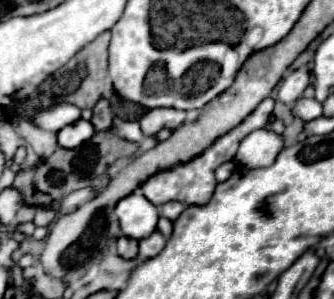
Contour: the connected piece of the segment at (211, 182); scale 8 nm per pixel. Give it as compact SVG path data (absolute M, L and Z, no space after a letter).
M264 98L264 100L260 102L260 106L258 106L246 120L242 120L236 128L232 128L232 130L226 132L224 136L216 138L216 142L214 142L212 146L208 146L202 154L194 156L194 158L188 160L188 162L180 162L180 164L176 164L176 166L170 166L170 168L166 168L166 170L160 170L160 172L152 174L146 182L142 182L142 186L140 186L142 194L144 194L154 206L166 204L166 202L170 202L170 200L180 200L180 202L186 204L186 206L188 206L188 204L206 204L206 202L210 200L214 188L216 188L214 170L216 170L220 164L224 164L224 162L228 162L228 160L234 158L234 154L236 154L236 150L238 150L238 144L240 144L240 140L242 140L246 134L250 134L250 132L256 130L256 128L264 128L264 126L268 124L270 114L272 114L272 108L274 108L274 100L272 100L272 98Z

